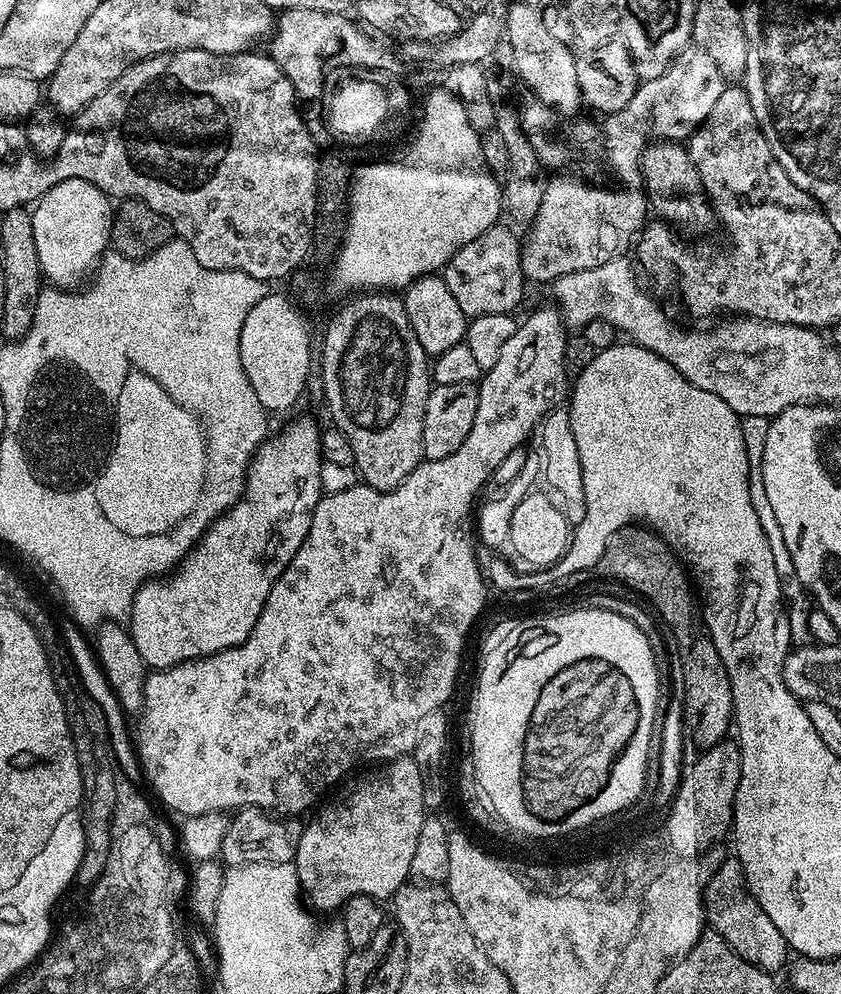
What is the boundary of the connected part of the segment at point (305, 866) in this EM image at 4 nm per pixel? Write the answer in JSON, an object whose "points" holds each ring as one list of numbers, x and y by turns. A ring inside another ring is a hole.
{"points":[[411,755,400,756,360,774,357,780,348,785,345,783,329,804,321,803,315,809,316,817,300,830,294,863,303,899,316,912,343,909,345,902,355,896,372,896,378,901,387,901,402,885,409,883,412,876,414,849,426,815,422,774,416,761]]}

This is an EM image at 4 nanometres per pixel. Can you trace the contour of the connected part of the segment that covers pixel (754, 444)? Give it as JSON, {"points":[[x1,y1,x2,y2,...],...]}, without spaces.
{"points":[[746,416,741,419,740,429,742,430,742,442,746,442,746,454,748,455,748,467,752,469,748,473,748,485,750,486,750,506,758,513,758,522,762,522,762,530,766,530,766,542,770,542,770,554,774,554,774,566,778,570,778,578,782,589,783,599,790,609,791,619,788,621,792,631,793,641,804,642,809,639,808,622,805,619,810,608,810,600,804,591,803,584,796,576,794,562,790,558,790,550,786,550,786,538,782,538,782,526,778,526,778,518,774,518,774,510,770,507,770,501,766,499,766,490,762,486,762,478,759,469,762,462,762,449,766,446,766,430,768,429,769,417]]}

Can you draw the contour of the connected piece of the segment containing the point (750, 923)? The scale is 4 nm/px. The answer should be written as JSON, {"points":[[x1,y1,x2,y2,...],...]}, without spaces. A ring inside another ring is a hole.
{"points":[[724,858,711,869,704,886,704,919,711,931,717,932,739,956,758,965,763,972,776,974,780,967,781,971,789,963,790,949,786,938,782,938,778,926,766,918,766,910,762,910,750,894,740,860]]}

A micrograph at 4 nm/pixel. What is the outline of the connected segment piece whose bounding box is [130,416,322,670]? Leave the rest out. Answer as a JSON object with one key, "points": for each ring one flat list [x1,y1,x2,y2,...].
{"points":[[304,416,301,420,296,420,293,424,286,425,281,430,280,436,274,437,275,435,273,435,271,438,265,439,264,443,260,445,260,449,252,456,241,500,211,524,207,532,197,540,191,552,176,565,173,571,167,573,163,578,147,580,138,590,138,594,134,594,134,602,132,603,132,611,130,613,130,621,132,620,130,631,134,646,138,646,138,654,142,654,142,658,149,669,173,668,176,664,186,663,187,660,196,660,199,656,218,654,222,650,233,648,242,642,246,642,246,638,254,630,254,622,258,622,258,614,262,614,262,606,266,606,266,598,270,594,270,590,274,590,274,582,278,582,278,578,286,570,286,566,290,566,294,554,298,554,298,546,302,546,302,542,310,530,312,515,322,495,320,485,320,466,322,463,320,454,321,431,321,425,316,425,310,417]]}

